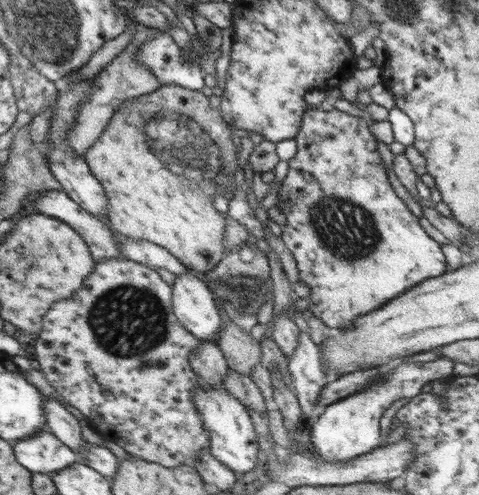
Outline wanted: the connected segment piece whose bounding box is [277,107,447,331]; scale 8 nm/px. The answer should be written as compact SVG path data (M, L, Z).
M308 107L301 120L301 129L294 138L297 142L296 156L289 160L288 173L282 182L282 188L277 194L277 206L281 208L286 216L286 225L278 230L278 234L284 241L286 248L292 252L300 275L299 280L305 282L310 288L309 310L324 322L329 331L344 330L346 327L351 327L351 324L359 316L371 314L372 311L382 307L384 302L404 294L412 286L424 282L426 278L439 277L446 273L446 259L442 249L440 249L439 242L426 234L419 219L412 214L406 203L394 193L394 189L390 185L390 181L388 181L384 165L382 165L383 159L377 151L376 138L368 129L368 125L366 119L346 114L336 108L324 111L319 107Z

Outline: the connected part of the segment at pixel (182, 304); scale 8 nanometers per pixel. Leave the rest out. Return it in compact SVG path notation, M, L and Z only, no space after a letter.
M186 271L175 278L171 289L174 314L184 328L201 341L216 342L222 318L202 274Z

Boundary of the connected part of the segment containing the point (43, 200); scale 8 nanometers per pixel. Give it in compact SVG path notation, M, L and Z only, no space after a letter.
M63 190L41 191L37 198L30 202L30 208L34 214L57 218L79 232L96 263L105 258L123 258L116 231L106 228L101 220L86 212Z

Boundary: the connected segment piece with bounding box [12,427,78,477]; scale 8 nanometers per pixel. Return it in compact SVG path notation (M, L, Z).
M46 427L42 432L18 440L12 446L17 461L33 474L46 474L51 477L57 470L78 462L77 454Z

